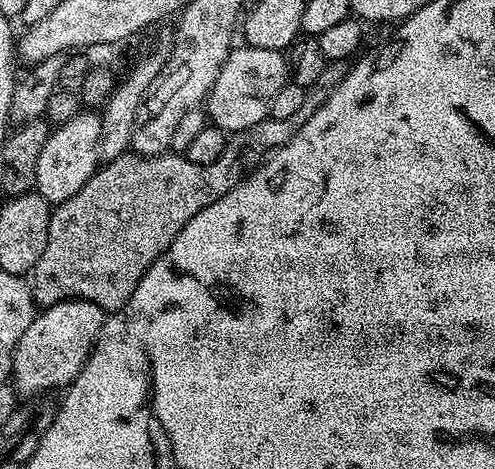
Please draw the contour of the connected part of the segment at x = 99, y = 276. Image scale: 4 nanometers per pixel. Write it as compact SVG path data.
M330 63L324 70L317 83L305 89L303 106L288 118L275 118L268 115L263 122L255 122L255 126L247 126L243 130L232 133L226 139L223 154L210 164L196 164L184 154L172 150L159 156L138 156L130 150L119 158L102 163L94 172L93 177L79 190L79 194L71 194L64 202L56 205L50 211L47 226L47 246L43 250L43 258L33 267L31 287L34 305L49 308L60 300L86 300L95 302L106 312L117 312L135 294L135 286L147 274L147 270L158 258L165 253L167 246L175 242L179 230L199 214L199 210L207 210L211 202L219 202L223 194L235 190L242 184L250 172L261 167L277 149L282 148L297 131L319 110L319 106L329 97L333 87L345 77L347 68L344 63Z

